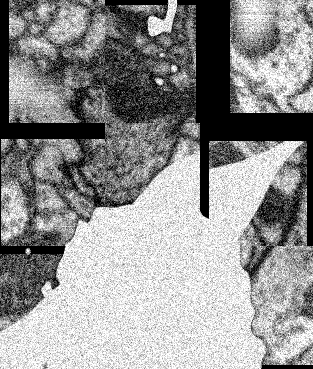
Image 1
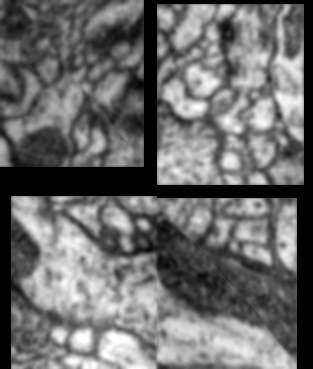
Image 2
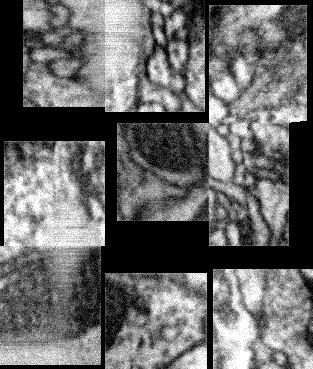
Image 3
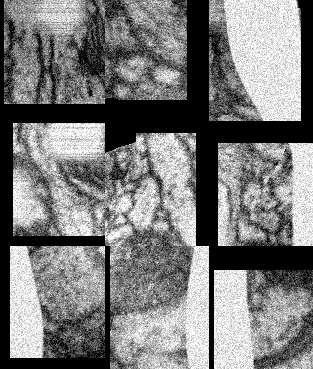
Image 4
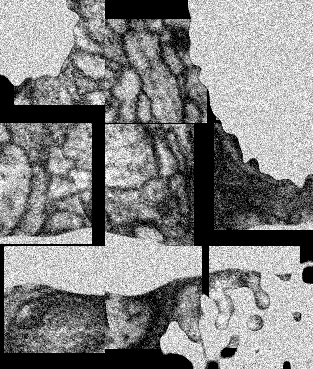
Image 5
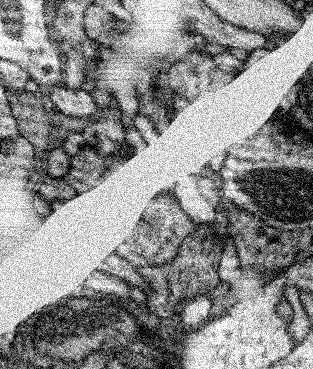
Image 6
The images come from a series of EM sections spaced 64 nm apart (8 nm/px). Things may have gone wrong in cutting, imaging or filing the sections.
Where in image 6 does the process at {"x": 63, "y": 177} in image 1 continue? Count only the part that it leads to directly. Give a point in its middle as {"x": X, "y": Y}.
{"x": 55, "y": 190}

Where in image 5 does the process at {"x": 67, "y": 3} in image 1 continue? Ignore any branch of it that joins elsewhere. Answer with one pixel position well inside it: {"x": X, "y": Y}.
{"x": 130, "y": 84}

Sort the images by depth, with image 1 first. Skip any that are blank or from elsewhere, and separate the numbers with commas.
1, 2, 3, 4, 5, 6

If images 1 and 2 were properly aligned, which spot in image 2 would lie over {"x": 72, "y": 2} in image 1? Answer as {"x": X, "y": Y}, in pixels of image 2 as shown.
{"x": 201, "y": 56}

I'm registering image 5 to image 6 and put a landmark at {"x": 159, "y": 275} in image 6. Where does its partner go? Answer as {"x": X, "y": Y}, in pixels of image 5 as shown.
{"x": 119, "y": 194}

